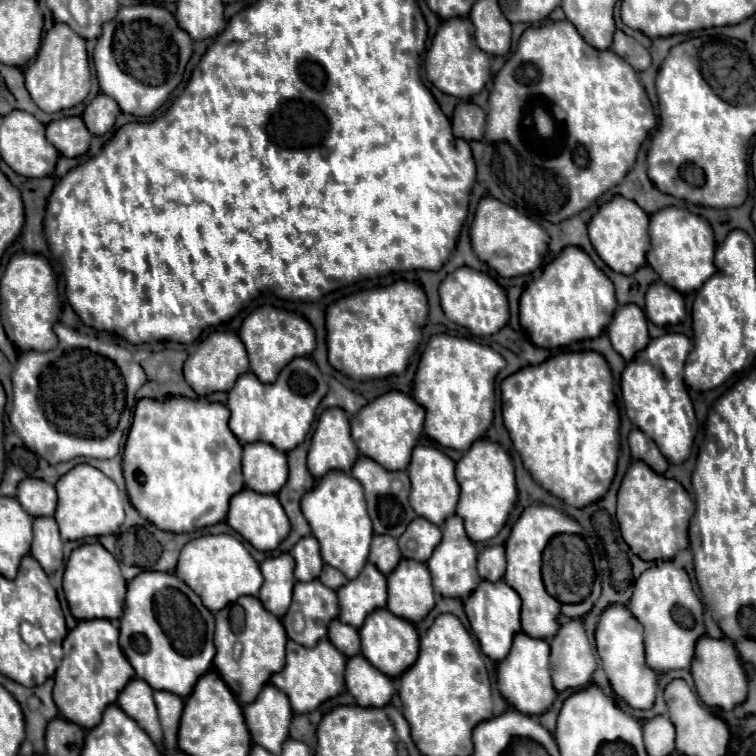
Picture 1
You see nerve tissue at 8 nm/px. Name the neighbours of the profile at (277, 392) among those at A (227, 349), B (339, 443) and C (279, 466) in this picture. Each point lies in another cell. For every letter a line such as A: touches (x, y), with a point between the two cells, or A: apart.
A: touches (237, 378)
B: touches (312, 427)
C: touches (266, 443)

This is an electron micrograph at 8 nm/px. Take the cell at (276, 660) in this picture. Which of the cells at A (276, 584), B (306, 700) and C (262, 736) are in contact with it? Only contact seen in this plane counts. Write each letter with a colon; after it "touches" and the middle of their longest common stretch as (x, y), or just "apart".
A: touches (266, 609)
B: touches (284, 661)
C: touches (256, 697)

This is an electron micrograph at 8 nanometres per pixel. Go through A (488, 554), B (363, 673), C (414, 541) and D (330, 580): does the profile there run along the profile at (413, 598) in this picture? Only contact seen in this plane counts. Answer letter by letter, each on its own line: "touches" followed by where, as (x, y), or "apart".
A: apart
B: apart
C: touches (414, 559)
D: apart

